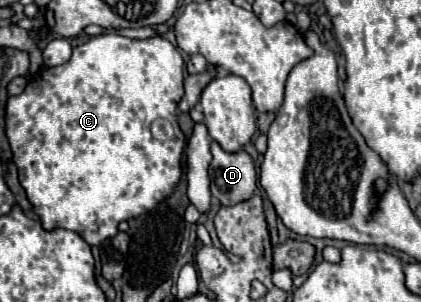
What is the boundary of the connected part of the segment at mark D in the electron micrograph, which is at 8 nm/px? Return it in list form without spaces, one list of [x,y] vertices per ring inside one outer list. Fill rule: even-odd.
[[[212,141],[210,163],[210,191],[222,205],[236,205],[248,201],[256,189],[256,169],[252,157],[240,149],[236,153],[224,151]]]

